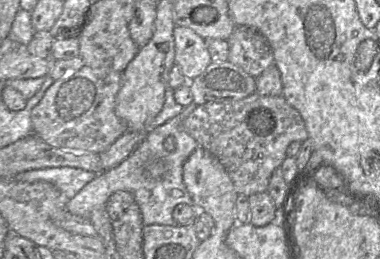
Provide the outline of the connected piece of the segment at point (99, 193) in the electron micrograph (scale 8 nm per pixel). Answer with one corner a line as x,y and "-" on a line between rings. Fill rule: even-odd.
193,102
166,124
150,130
143,143
127,159
116,168
97,174
93,181
66,204
66,210
73,215
88,218
89,213
95,208
105,207
108,199
115,192
128,191
134,195
140,208
144,226
177,225
173,218
176,206
179,204
193,205
192,197
183,182
183,166
199,144
183,129
183,122
196,107
197,104
-
168,137
173,137
176,141
174,152
168,152
164,148
164,142
-
156,160
162,160
167,165
167,173
161,179
154,179
146,174
146,166

